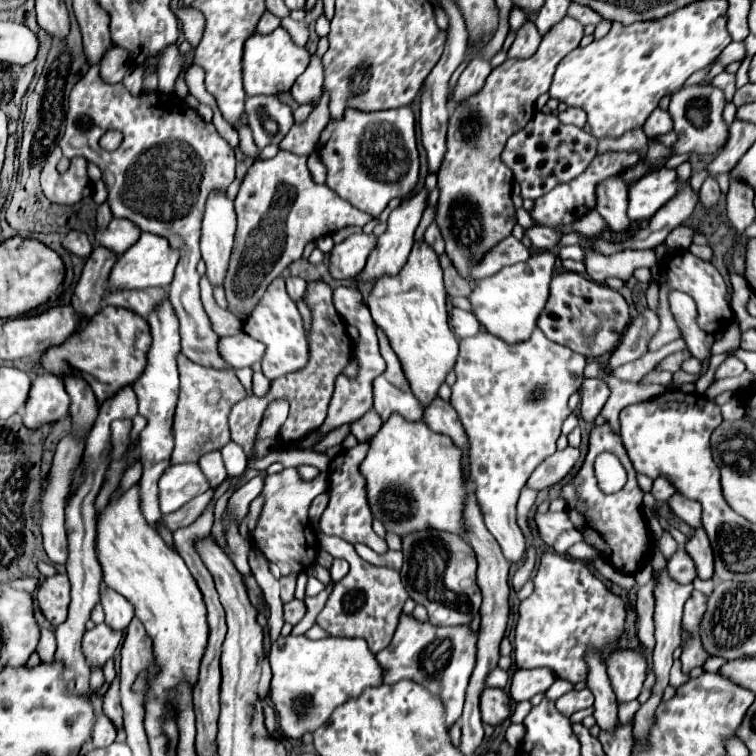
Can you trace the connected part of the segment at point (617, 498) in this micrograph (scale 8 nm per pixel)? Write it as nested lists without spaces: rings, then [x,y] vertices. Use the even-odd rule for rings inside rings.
[[[598,425],[598,427],[592,429],[586,461],[584,461],[582,469],[578,471],[578,475],[562,489],[562,497],[566,499],[566,511],[568,511],[568,517],[570,517],[572,525],[584,535],[586,543],[596,547],[618,571],[622,571],[626,575],[632,575],[648,561],[646,545],[650,543],[650,539],[648,539],[648,531],[646,531],[646,521],[644,521],[642,511],[640,511],[640,507],[642,507],[642,489],[636,483],[636,471],[634,471],[634,467],[632,467],[632,463],[626,455],[626,449],[622,447],[620,437],[610,429],[610,425]],[[602,451],[614,453],[620,459],[626,473],[628,473],[626,485],[614,495],[602,493],[598,483],[596,483],[594,459]]]

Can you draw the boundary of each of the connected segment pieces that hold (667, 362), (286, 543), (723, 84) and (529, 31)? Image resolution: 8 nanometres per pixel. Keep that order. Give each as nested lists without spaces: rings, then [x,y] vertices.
[[[682,349],[682,351],[676,351],[676,353],[672,353],[672,355],[668,355],[660,365],[658,365],[658,369],[662,369],[662,371],[670,371],[670,373],[674,373],[678,367],[680,367],[680,363],[682,361],[686,361],[686,359],[690,359],[692,355],[690,355],[690,351],[688,349]]]
[[[282,469],[280,473],[268,475],[264,479],[264,487],[260,493],[264,497],[264,505],[256,529],[252,531],[252,543],[270,563],[276,563],[280,567],[282,575],[300,573],[304,567],[308,569],[314,563],[318,543],[314,545],[316,535],[308,523],[308,505],[316,495],[324,493],[326,489],[328,489],[327,472],[321,472],[311,481],[302,481],[296,469]]]
[[[724,71],[724,73],[720,73],[718,77],[714,77],[712,83],[724,91],[724,95],[726,95],[728,101],[732,99],[732,95],[734,95],[734,91],[736,91],[736,85],[734,85],[736,79],[734,79],[734,75],[730,75],[730,73]]]
[[[526,19],[524,25],[516,31],[516,39],[512,43],[512,47],[508,49],[508,57],[516,57],[516,59],[526,59],[530,55],[534,55],[534,51],[538,49],[542,37],[538,33],[538,29],[534,27],[532,19]]]

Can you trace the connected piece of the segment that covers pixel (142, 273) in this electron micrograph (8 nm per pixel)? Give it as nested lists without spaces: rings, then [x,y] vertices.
[[[142,233],[136,245],[132,245],[114,265],[110,279],[108,279],[108,289],[144,289],[144,287],[162,287],[168,289],[172,279],[174,279],[174,267],[178,265],[178,251],[166,243],[160,235],[150,235]]]

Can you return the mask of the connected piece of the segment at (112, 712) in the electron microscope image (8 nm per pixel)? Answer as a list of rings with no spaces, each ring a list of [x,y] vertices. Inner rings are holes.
[[[114,679],[114,683],[110,685],[108,693],[104,695],[104,713],[110,717],[110,721],[114,723],[114,727],[120,731],[124,729],[124,719],[122,719],[122,705],[118,699],[118,681]]]

